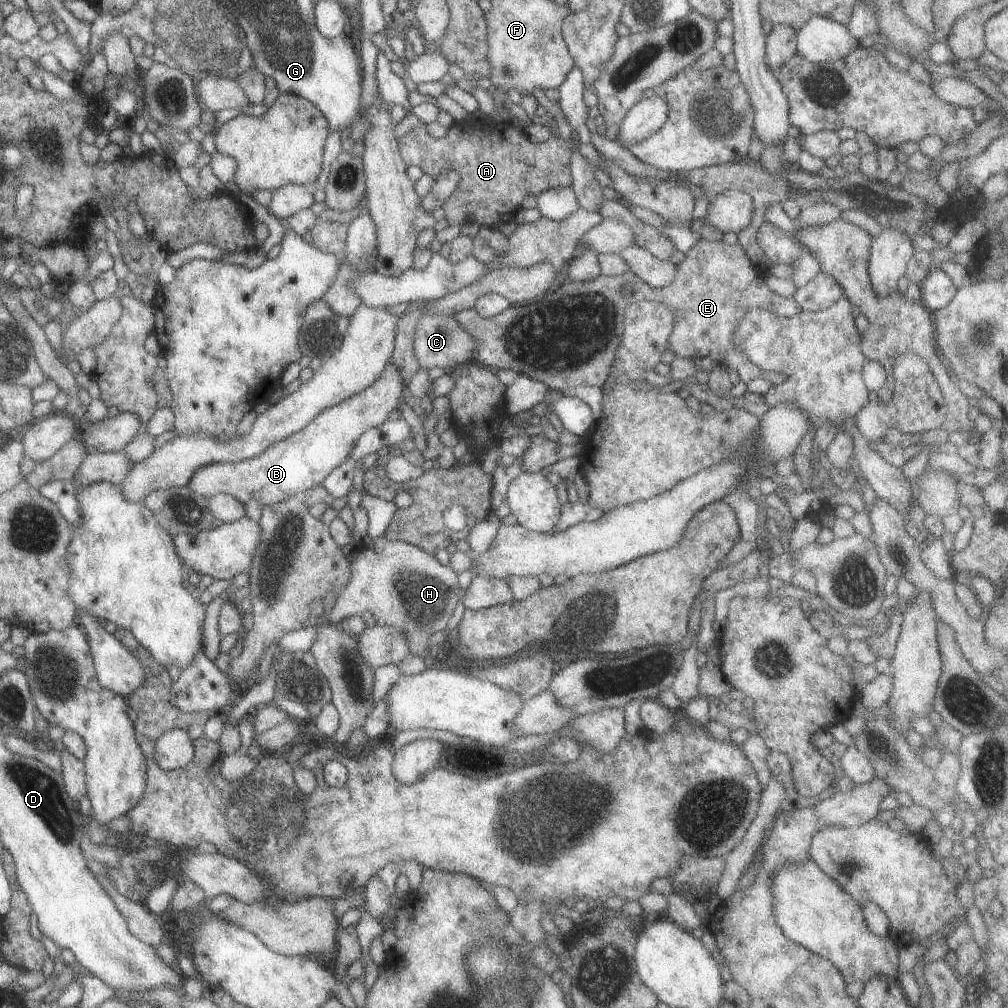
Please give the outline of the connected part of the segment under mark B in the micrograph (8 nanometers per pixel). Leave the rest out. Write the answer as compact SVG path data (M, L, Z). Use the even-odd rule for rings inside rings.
M388 362L383 373L368 387L338 404L319 412L304 428L276 441L254 458L235 463L207 464L195 472L186 485L205 498L216 493L231 496L245 505L255 500L261 507L275 505L320 485L325 476L347 459L355 440L372 427L381 425L389 412L399 406L405 385Z

